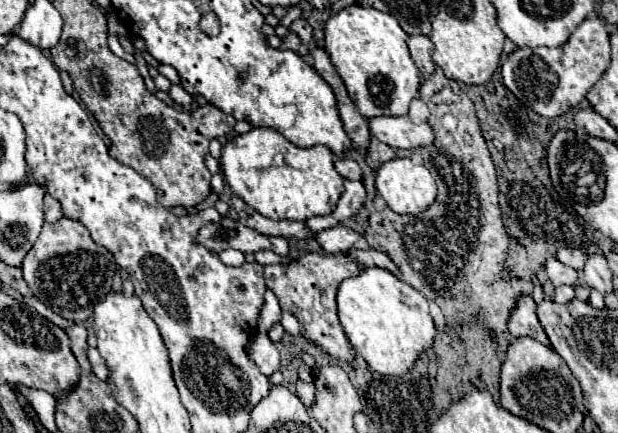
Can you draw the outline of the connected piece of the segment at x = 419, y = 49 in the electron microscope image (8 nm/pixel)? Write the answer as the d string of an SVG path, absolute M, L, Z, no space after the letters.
M409 36L407 44L411 50L411 58L417 64L417 68L421 70L421 74L433 74L435 64L431 60L431 54L433 54L431 38L429 36Z

